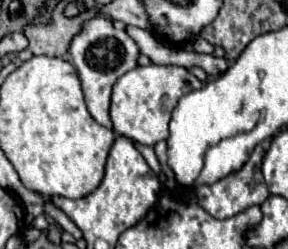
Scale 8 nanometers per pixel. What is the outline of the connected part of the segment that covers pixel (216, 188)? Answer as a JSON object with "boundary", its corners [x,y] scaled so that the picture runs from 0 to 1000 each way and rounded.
{"boundary":[[[896,582],[882,598],[882,614],[868,622],[868,639],[854,647],[854,663],[826,695],[806,695],[764,727],[750,727],[743,743],[674,743],[688,815],[750,880],[792,880],[792,871],[813,871],[819,855],[840,855],[847,839],[861,839],[875,823],[910,823],[938,783],[931,751],[917,735],[910,687],[903,687],[910,631],[917,631],[917,590]]]}

